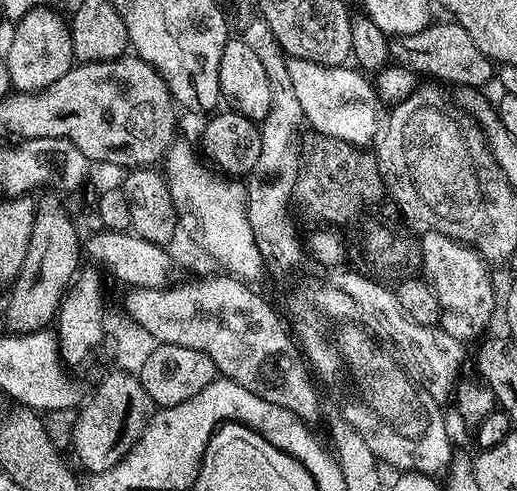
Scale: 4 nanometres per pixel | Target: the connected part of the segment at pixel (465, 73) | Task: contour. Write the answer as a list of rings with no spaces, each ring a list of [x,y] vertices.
[[[445,19],[439,24],[428,23],[418,33],[393,37],[389,41],[391,57],[401,67],[410,69],[411,73],[427,72],[430,75],[427,77],[446,86],[459,84],[462,88],[482,88],[490,79],[493,81],[496,76],[495,61],[478,49],[464,26],[460,26],[453,19]]]

